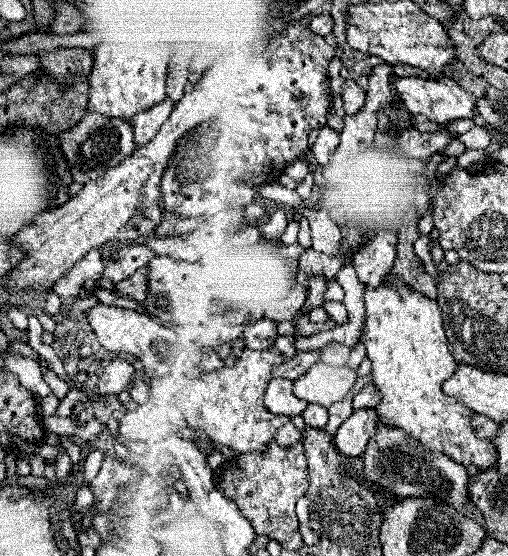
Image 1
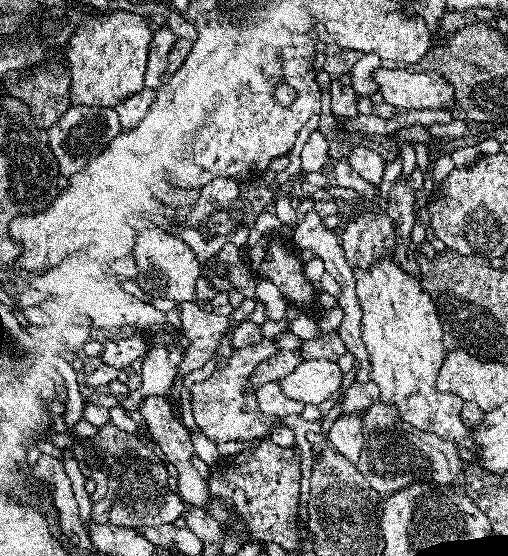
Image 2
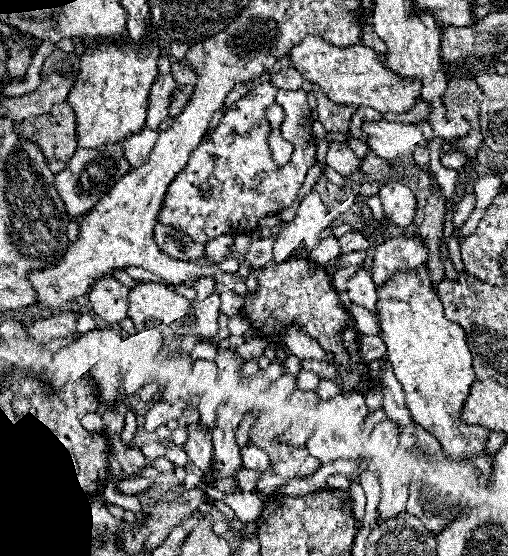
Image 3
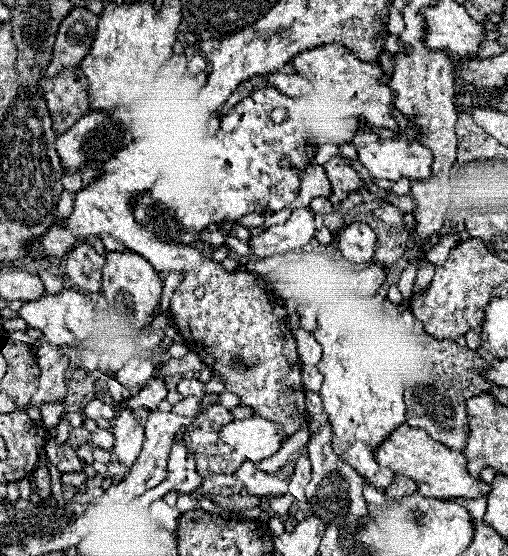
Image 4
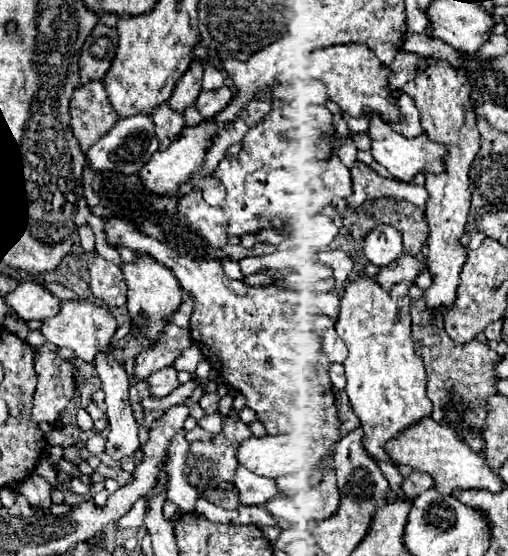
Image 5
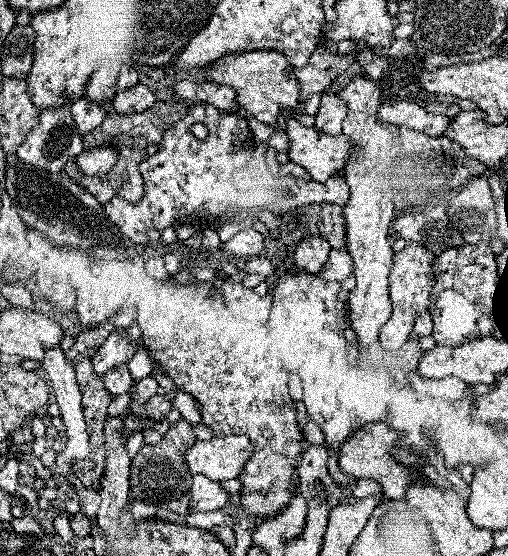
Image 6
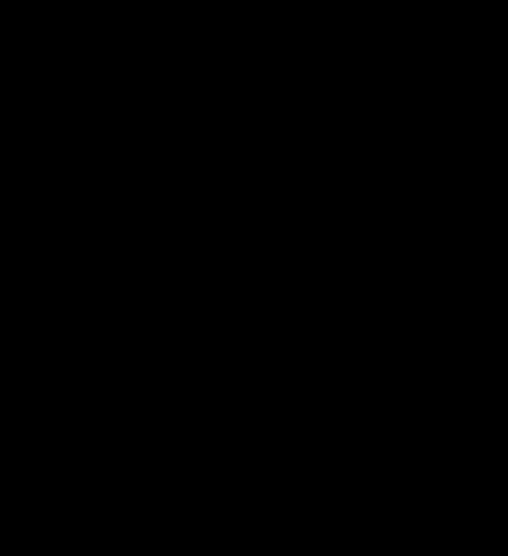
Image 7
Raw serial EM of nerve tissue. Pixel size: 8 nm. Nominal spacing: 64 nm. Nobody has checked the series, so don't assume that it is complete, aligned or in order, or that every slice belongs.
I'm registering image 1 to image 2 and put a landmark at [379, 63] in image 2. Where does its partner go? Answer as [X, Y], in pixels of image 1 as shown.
[395, 69]

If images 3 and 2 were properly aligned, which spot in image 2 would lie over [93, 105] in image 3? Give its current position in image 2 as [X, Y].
[91, 57]

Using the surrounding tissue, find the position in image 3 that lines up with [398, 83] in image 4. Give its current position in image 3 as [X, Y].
[386, 62]

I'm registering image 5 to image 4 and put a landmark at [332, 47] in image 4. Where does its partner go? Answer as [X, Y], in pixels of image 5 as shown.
[350, 46]

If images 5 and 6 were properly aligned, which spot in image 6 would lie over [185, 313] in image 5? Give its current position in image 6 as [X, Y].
[135, 316]

